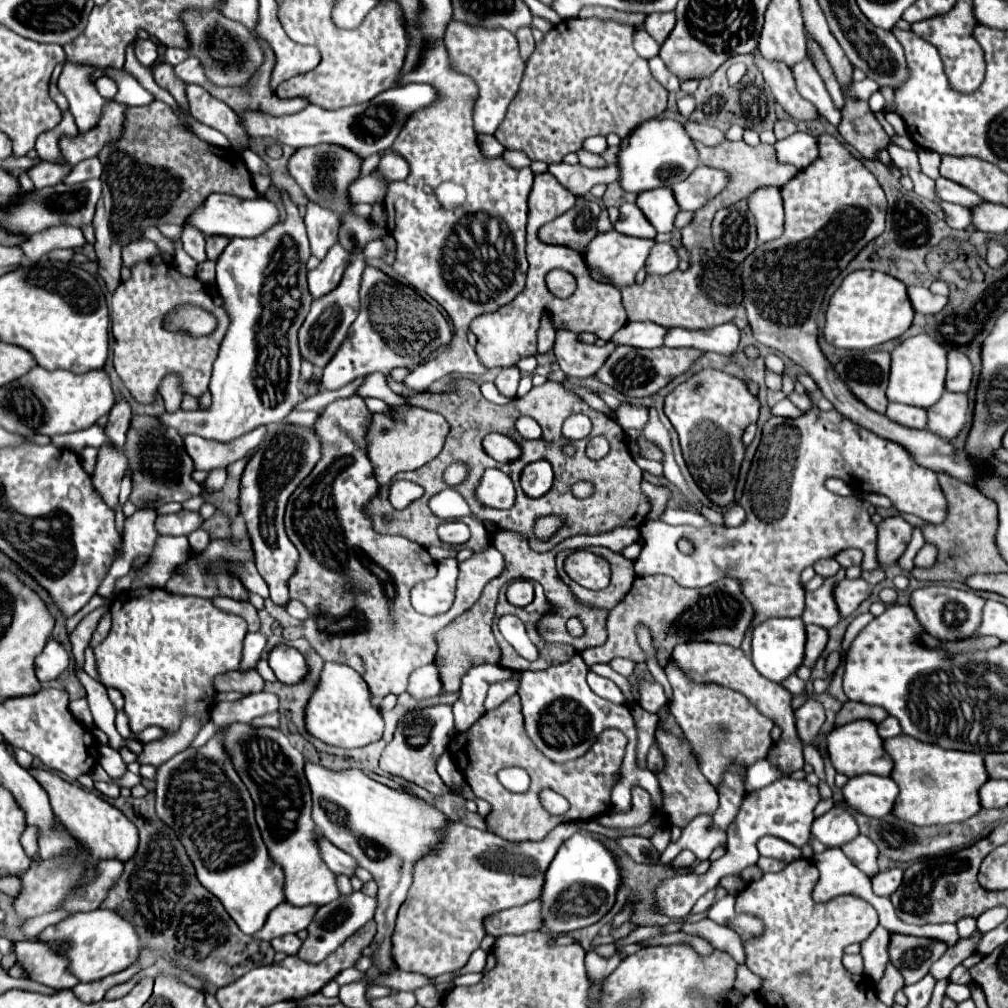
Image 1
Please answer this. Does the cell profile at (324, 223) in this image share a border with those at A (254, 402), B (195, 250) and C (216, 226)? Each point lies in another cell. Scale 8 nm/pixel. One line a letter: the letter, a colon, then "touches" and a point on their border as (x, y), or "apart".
A: touches (307, 236)
B: apart
C: apart

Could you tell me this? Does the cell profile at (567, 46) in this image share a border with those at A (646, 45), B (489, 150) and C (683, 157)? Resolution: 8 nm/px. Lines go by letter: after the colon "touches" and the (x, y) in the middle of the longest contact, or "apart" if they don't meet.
A: touches (634, 47)
B: touches (499, 142)
C: touches (640, 123)

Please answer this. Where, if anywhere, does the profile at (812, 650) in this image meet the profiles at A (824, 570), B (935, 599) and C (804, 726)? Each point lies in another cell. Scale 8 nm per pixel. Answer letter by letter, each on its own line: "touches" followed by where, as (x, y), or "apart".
A: apart
B: apart
C: apart

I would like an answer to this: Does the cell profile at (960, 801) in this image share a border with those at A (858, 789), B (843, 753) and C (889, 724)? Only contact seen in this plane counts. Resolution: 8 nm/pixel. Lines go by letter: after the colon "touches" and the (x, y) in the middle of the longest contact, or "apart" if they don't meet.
A: touches (897, 794)
B: touches (888, 756)
C: touches (892, 736)

